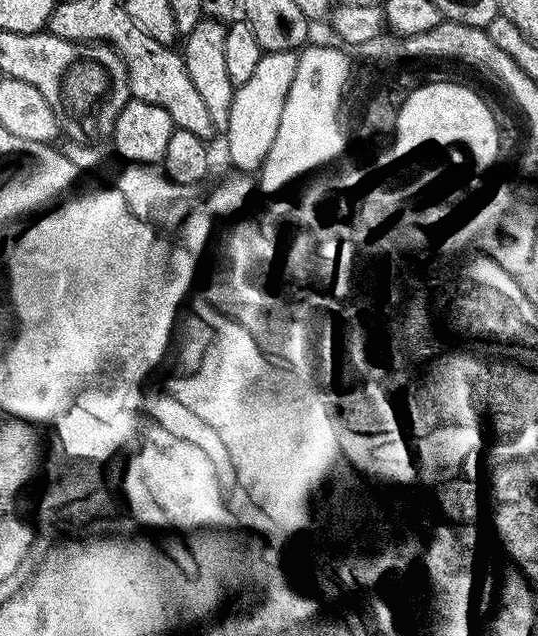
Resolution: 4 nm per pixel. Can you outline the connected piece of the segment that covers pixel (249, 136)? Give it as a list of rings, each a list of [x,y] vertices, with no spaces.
[[[265,52],[261,55],[254,75],[246,82],[238,85],[234,94],[234,102],[230,106],[230,122],[226,139],[228,139],[228,156],[237,173],[256,174],[266,162],[266,154],[270,154],[270,146],[274,146],[274,138],[278,135],[278,122],[282,122],[282,106],[286,106],[286,98],[290,94],[290,82],[294,82],[294,72],[298,70],[299,55],[291,52]]]

